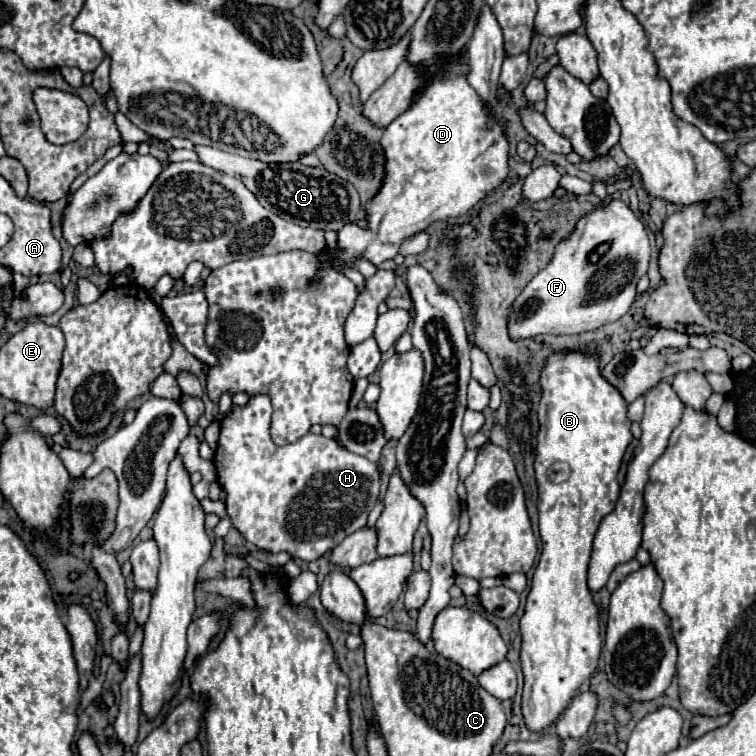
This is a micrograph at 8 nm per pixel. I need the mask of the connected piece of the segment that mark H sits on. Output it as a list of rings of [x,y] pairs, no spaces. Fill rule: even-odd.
[[[266,393],[252,395],[246,405],[232,405],[220,423],[220,441],[214,453],[214,467],[220,487],[226,491],[226,509],[234,527],[260,551],[290,553],[302,561],[314,561],[332,551],[354,531],[366,525],[370,509],[378,503],[378,465],[362,455],[350,453],[336,439],[306,433],[294,445],[278,447],[270,439],[272,403]]]

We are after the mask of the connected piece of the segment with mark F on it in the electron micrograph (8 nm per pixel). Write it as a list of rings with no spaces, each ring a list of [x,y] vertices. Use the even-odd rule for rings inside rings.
[[[612,199],[610,203],[596,207],[594,211],[582,215],[572,229],[572,233],[562,239],[550,263],[526,285],[520,297],[514,301],[514,311],[510,313],[510,335],[512,339],[528,339],[534,335],[566,335],[594,331],[606,323],[612,323],[628,313],[636,297],[636,283],[646,275],[650,263],[650,239],[640,217],[622,201]]]

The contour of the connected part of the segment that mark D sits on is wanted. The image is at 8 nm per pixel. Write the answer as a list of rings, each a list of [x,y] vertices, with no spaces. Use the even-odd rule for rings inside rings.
[[[464,75],[432,83],[410,109],[406,109],[384,129],[380,145],[386,155],[386,167],[378,193],[368,199],[364,209],[368,225],[344,225],[338,231],[338,245],[326,245],[324,251],[320,251],[318,269],[332,269],[334,261],[354,267],[358,259],[366,259],[378,267],[382,261],[394,259],[400,253],[404,239],[414,237],[438,219],[464,215],[508,175],[508,141],[504,137],[504,127],[488,115],[486,105],[468,85]]]

